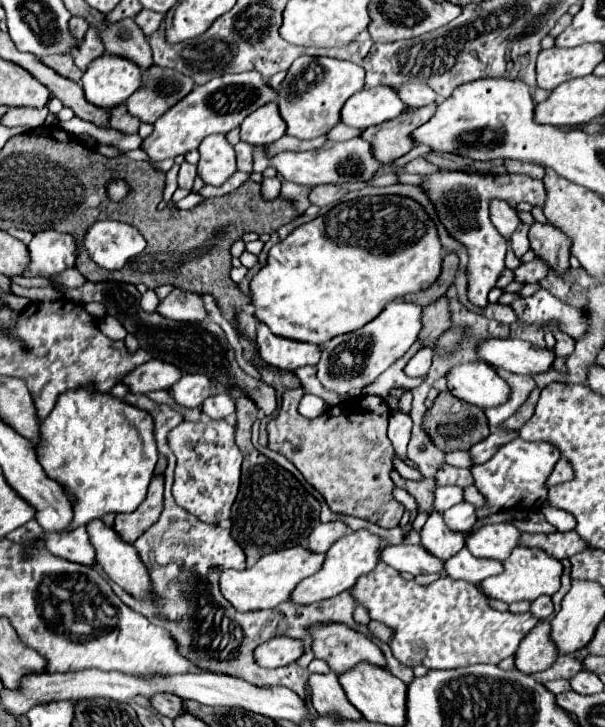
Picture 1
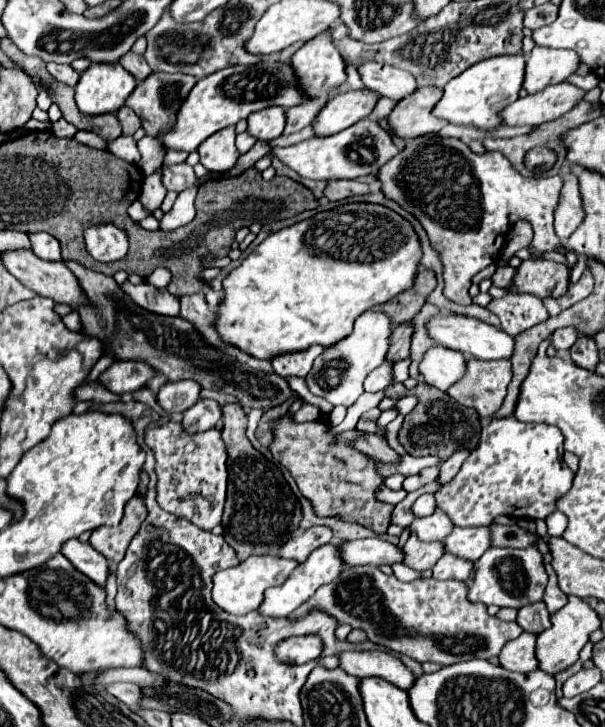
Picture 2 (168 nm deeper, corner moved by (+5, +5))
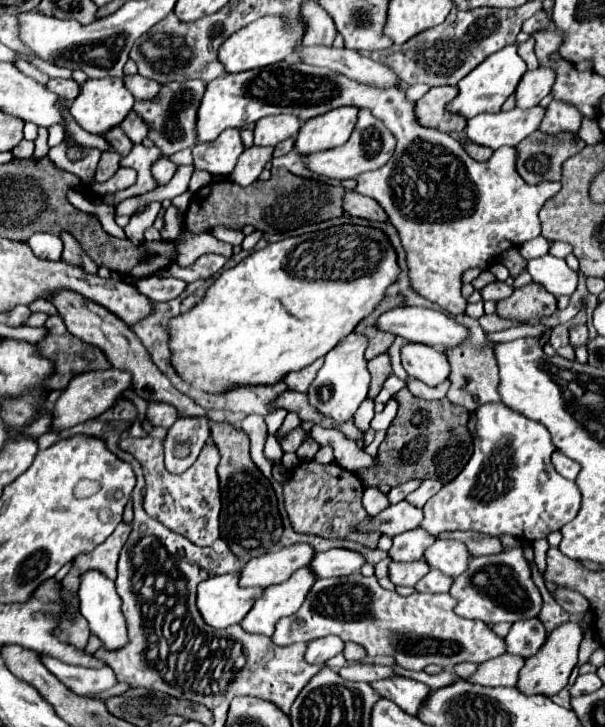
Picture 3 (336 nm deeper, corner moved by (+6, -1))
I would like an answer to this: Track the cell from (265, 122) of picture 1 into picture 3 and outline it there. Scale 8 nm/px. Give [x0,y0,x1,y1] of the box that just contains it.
[254,116,300,146]

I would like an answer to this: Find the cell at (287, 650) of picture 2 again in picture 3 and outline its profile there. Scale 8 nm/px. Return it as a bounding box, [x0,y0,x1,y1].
[306,636,344,664]

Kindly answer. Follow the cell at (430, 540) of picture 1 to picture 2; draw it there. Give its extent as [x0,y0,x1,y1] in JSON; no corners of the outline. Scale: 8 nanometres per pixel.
[405,534,445,570]

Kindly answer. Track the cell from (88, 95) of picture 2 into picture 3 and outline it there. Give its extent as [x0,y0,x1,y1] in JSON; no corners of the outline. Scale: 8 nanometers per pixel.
[70,78,134,134]

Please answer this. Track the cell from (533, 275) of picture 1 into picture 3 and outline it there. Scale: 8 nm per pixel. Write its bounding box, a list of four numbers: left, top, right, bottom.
[480,282,514,302]

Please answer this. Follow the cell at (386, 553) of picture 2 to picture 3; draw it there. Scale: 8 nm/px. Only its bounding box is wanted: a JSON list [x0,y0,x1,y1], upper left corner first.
[308,548,364,578]

